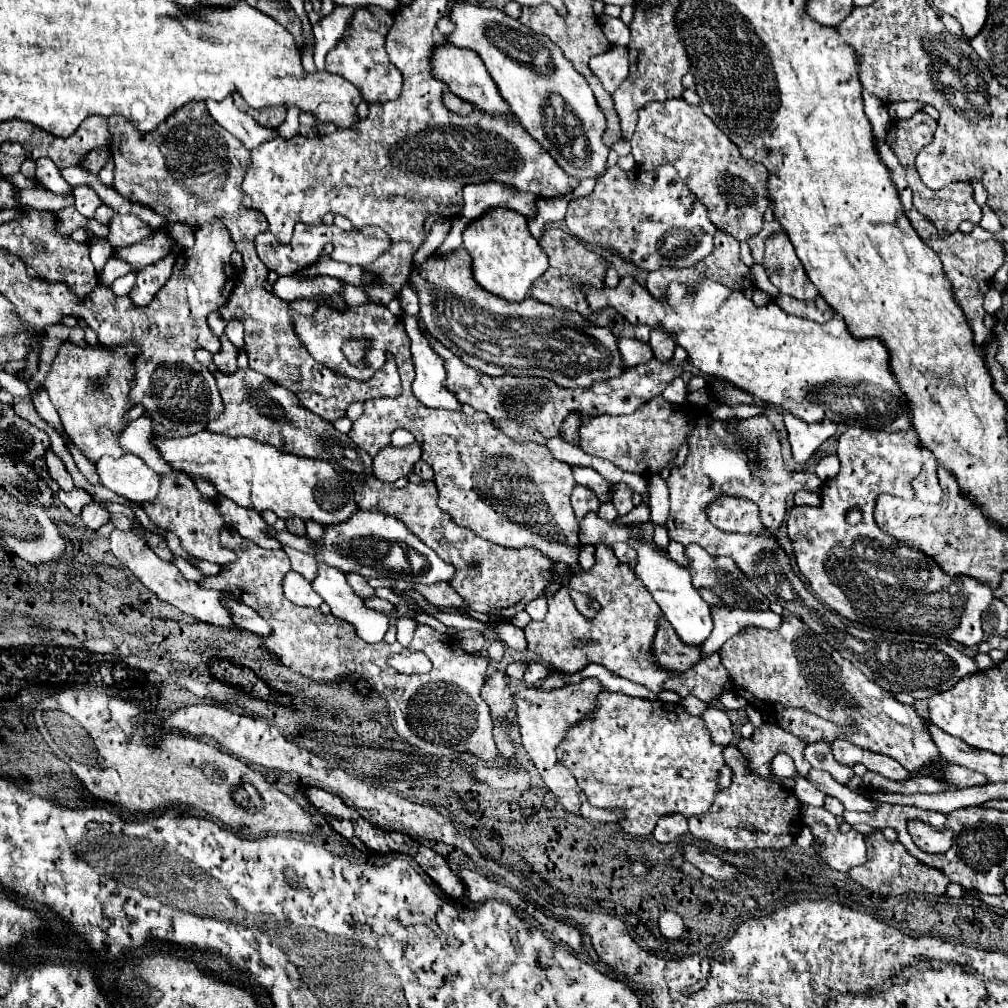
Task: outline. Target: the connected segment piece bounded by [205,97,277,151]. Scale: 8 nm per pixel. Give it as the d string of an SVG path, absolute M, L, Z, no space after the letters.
M225 97L223 101L205 101L205 105L207 105L207 111L211 113L211 117L223 129L227 129L231 135L235 135L239 141L243 141L243 145L249 151L277 136L275 129L261 127L251 115L239 111L233 105L231 97Z

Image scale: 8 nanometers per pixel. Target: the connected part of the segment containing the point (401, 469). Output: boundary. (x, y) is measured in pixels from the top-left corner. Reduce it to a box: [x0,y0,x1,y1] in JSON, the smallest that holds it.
[373,443,421,483]

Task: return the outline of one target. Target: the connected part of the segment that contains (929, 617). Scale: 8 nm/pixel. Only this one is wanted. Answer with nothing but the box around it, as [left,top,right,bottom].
[787,427,993,647]

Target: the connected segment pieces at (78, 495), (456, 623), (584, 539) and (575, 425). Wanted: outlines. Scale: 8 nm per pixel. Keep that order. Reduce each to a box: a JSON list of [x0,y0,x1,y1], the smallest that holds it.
[[57,489,91,515],[435,611,485,631],[579,513,635,545],[561,411,583,447]]

